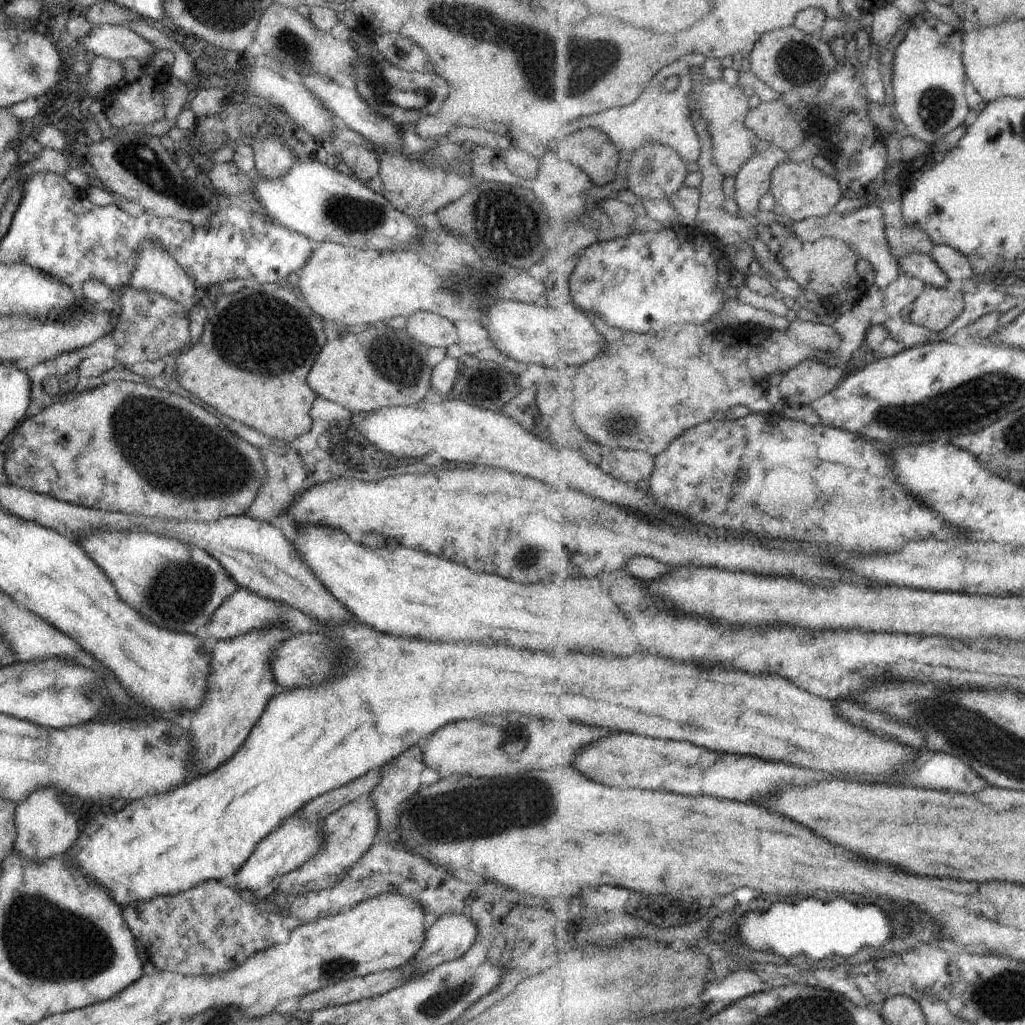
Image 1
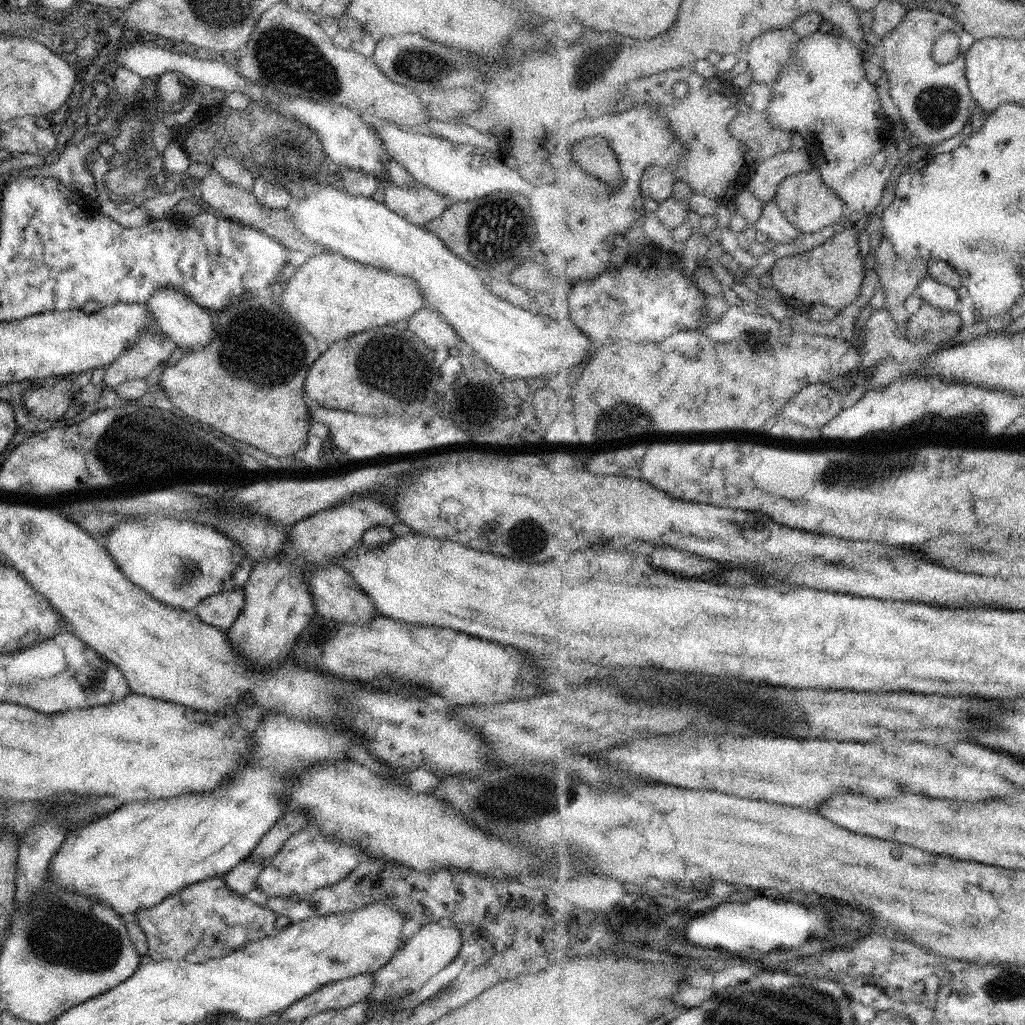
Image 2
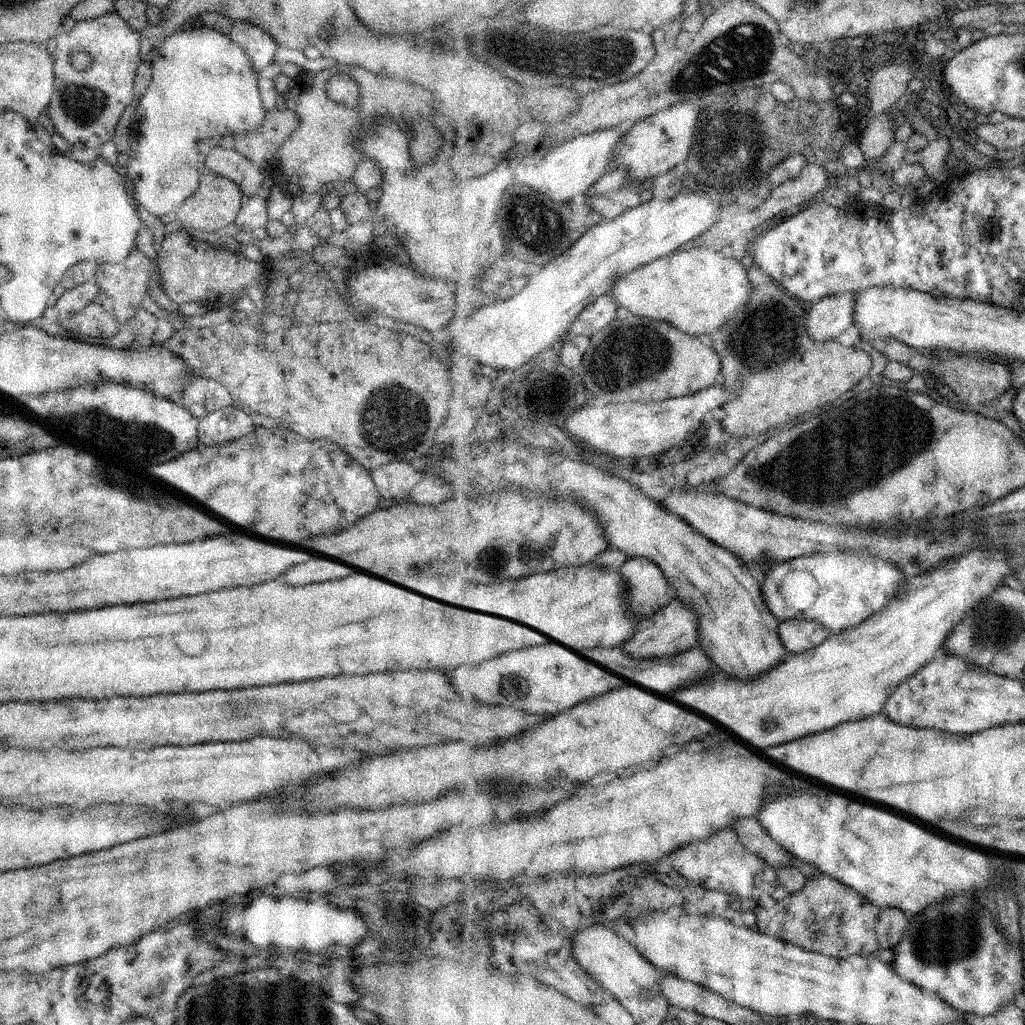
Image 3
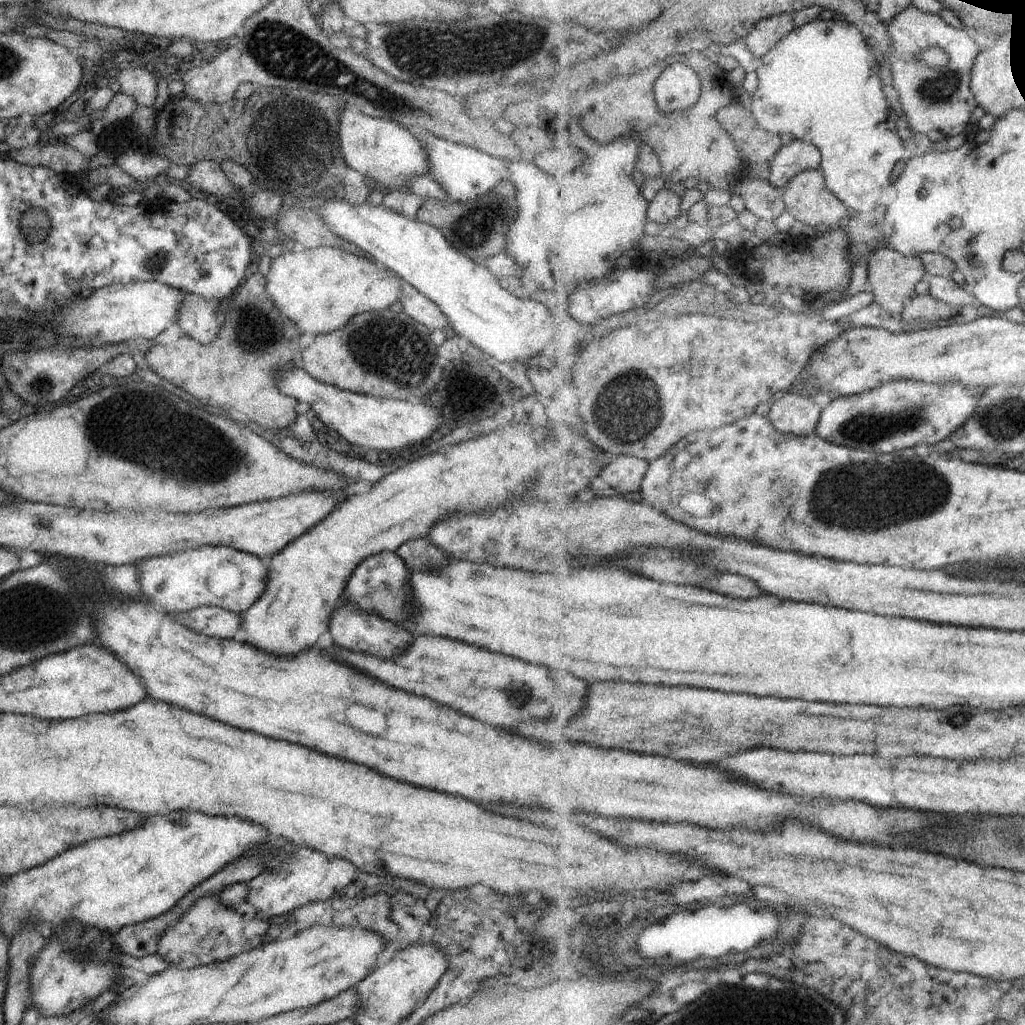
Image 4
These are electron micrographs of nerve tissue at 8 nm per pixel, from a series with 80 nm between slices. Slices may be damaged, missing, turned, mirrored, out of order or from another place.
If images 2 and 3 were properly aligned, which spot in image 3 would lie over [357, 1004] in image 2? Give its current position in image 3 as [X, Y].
[670, 1002]

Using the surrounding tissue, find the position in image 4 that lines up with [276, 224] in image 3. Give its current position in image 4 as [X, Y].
[745, 217]

